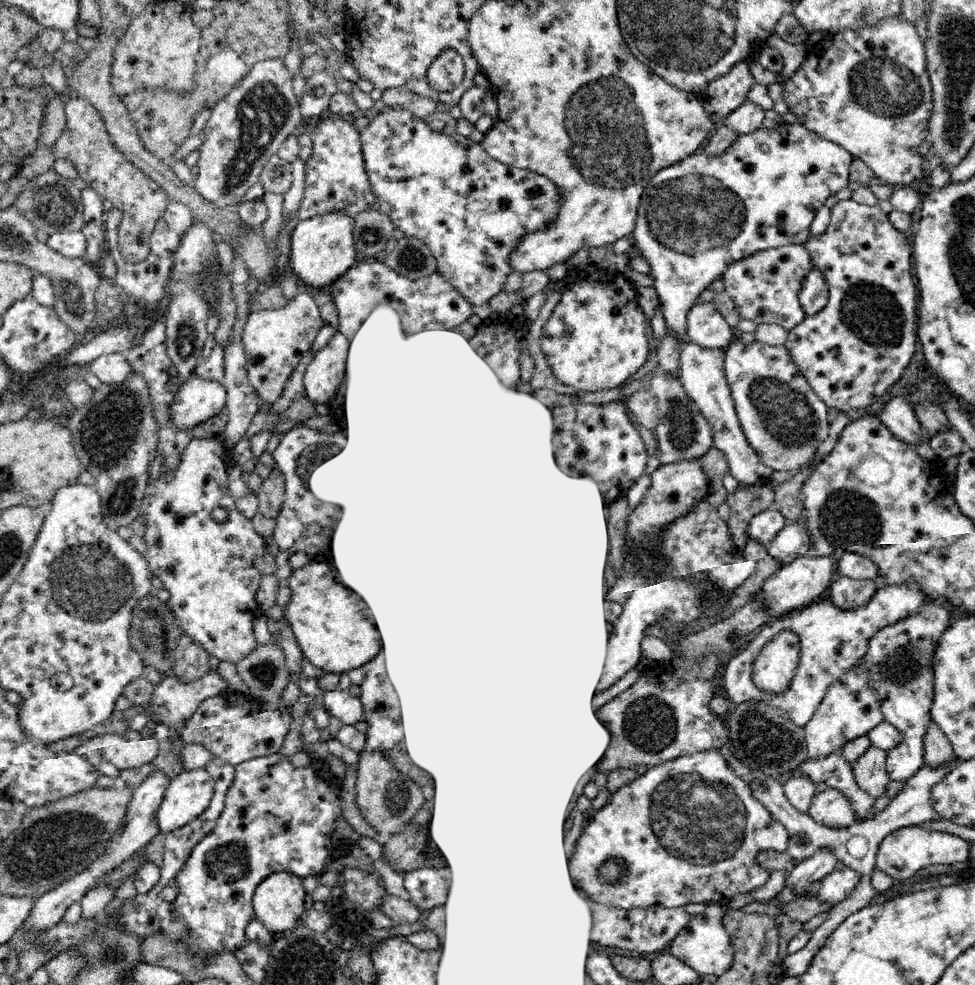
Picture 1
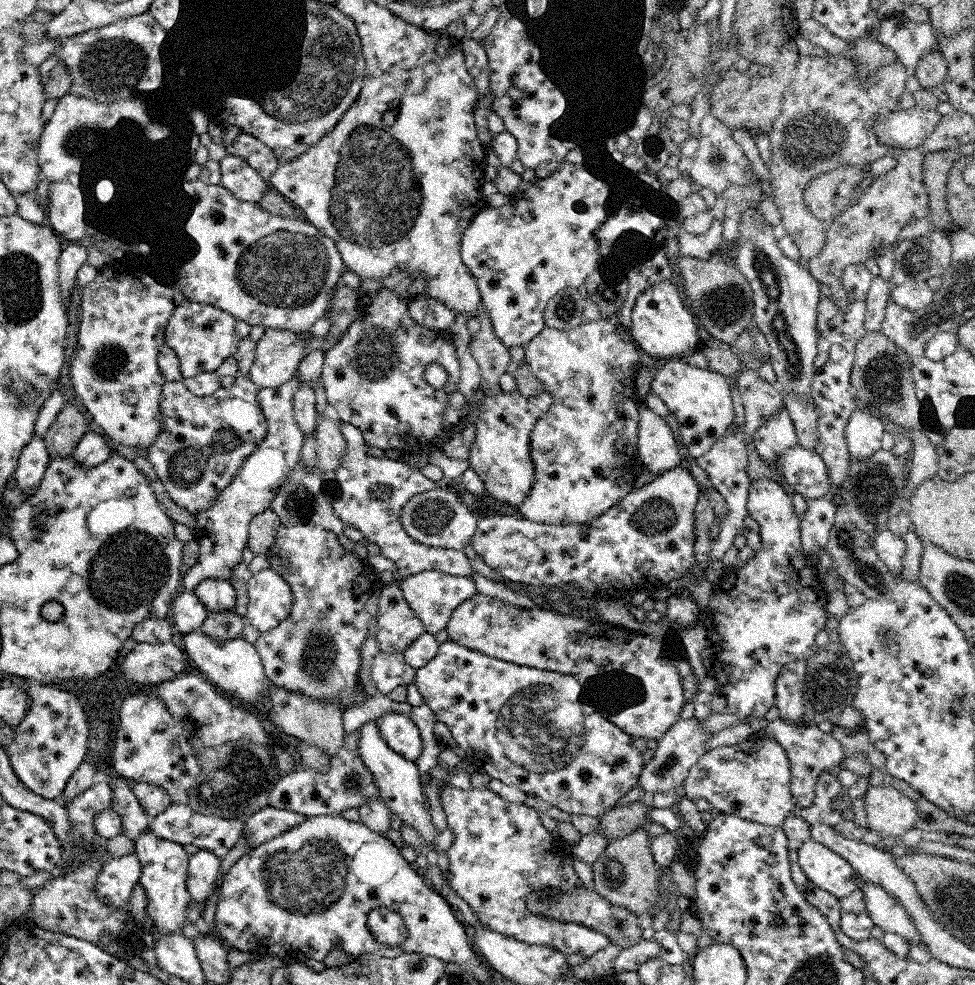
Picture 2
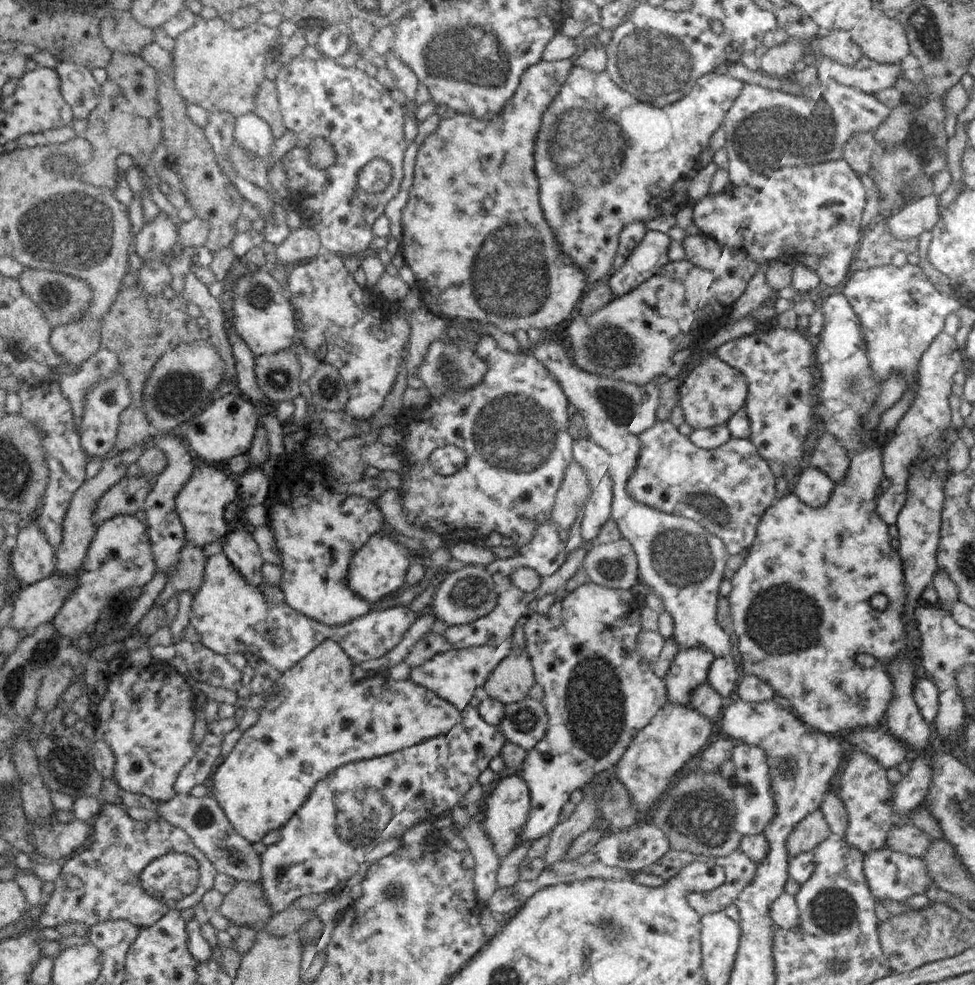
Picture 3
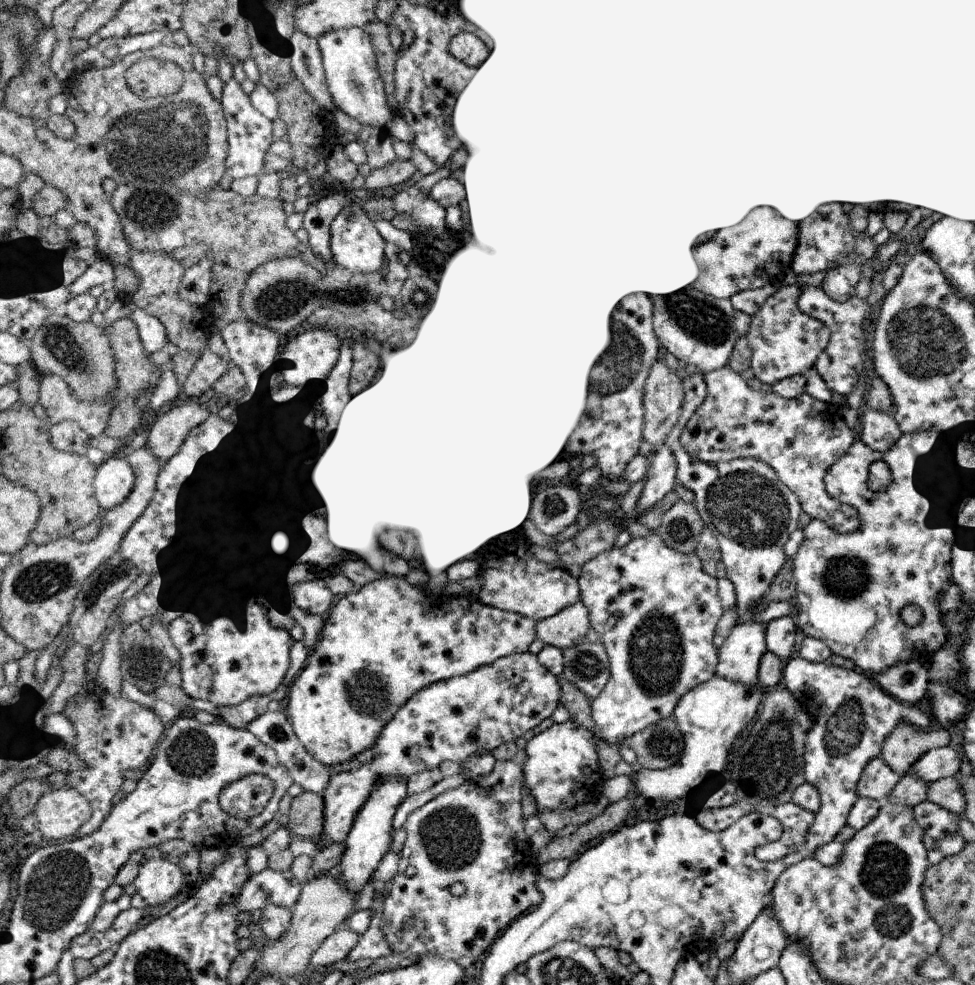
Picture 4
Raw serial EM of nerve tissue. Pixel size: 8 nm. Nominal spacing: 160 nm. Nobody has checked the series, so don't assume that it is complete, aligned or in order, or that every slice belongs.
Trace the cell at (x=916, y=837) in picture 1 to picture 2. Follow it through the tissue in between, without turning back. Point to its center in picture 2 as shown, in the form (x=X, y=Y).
(x=117, y=879)

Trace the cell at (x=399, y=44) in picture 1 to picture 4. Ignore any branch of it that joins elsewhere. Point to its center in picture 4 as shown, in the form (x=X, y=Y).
(x=438, y=95)

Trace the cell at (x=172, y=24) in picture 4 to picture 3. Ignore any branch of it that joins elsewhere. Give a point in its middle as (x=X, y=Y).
(x=36, y=107)

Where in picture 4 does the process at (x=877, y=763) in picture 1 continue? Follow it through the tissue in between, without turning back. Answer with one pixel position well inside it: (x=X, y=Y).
(x=878, y=780)

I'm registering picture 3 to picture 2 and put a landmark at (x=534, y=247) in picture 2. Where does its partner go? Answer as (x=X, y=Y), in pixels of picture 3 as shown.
(x=354, y=330)

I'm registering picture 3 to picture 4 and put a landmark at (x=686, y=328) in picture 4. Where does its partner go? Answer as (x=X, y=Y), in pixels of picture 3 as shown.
(x=602, y=404)

